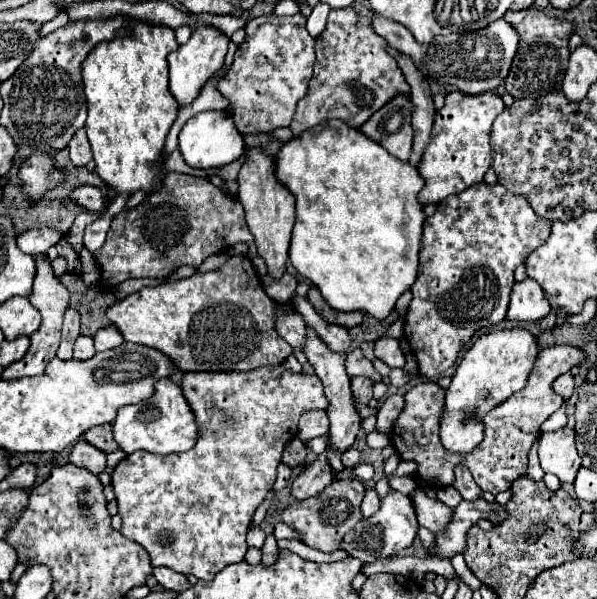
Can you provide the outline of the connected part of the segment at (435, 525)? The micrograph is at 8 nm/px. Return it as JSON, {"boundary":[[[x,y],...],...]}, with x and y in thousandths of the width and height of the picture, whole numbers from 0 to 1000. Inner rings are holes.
{"boundary":[[[693,820],[687,830],[690,830],[693,843],[697,843],[700,873],[707,880],[720,883],[727,893],[740,890],[744,876],[750,876],[750,870],[757,870],[760,850],[750,846],[750,843],[744,843],[740,836],[720,833],[710,820]]]}

